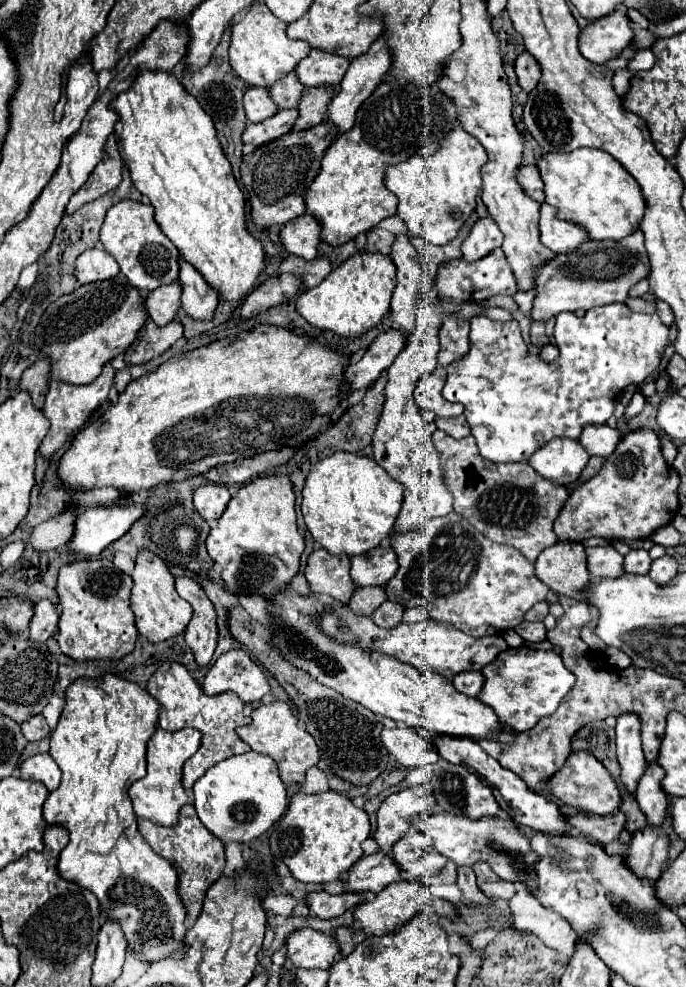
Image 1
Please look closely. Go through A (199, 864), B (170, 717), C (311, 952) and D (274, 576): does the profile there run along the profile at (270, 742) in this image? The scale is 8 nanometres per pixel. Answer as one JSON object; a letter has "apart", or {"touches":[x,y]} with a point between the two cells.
{"A":"apart","B":{"touches":[239,736]},"C":"apart","D":"apart"}

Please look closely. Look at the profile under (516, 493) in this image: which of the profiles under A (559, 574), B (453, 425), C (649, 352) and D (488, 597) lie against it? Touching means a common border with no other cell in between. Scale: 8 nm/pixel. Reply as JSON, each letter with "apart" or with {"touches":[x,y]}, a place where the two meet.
{"A":{"touches":[544,550]},"B":{"touches":[452,436]},"C":{"touches":[490,460]},"D":{"touches":[490,538]}}

